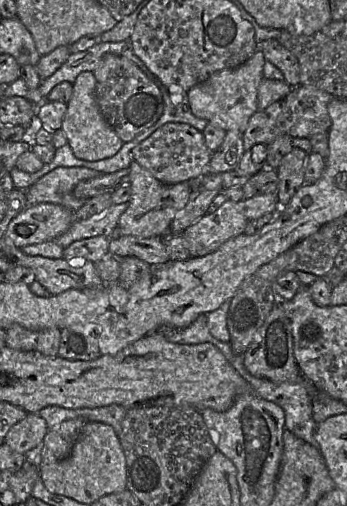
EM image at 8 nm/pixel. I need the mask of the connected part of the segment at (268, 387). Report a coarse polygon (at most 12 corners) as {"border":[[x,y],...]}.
{"border":[[247,374],[259,397],[279,405],[285,428],[316,446],[312,389]]}

